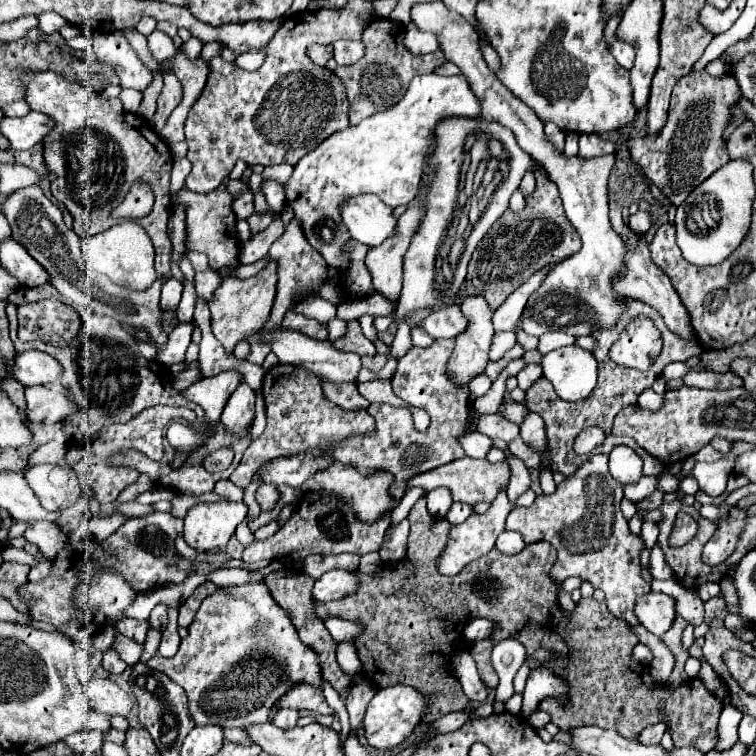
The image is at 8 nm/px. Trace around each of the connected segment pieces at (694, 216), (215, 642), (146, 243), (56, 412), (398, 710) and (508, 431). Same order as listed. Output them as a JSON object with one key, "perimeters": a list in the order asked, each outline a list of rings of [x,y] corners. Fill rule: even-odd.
{"perimeters":[[[[731,160],[717,170],[709,180],[699,184],[691,196],[676,209],[674,224],[676,241],[682,256],[695,266],[715,266],[727,258],[745,238],[751,224],[751,206],[755,200],[753,166],[745,160]],[[707,204],[713,214],[713,224],[707,224],[701,206]],[[715,210],[715,212],[713,212]]],[[[263,582],[229,586],[217,594],[225,592],[229,596],[223,602],[219,602],[215,594],[207,596],[201,602],[201,608],[187,628],[189,634],[181,640],[181,646],[173,658],[162,659],[157,655],[147,665],[167,674],[173,678],[173,682],[183,686],[189,698],[189,714],[197,726],[217,724],[223,728],[249,728],[253,724],[267,722],[269,708],[277,702],[277,696],[281,696],[281,692],[289,692],[299,682],[321,686],[321,670],[317,664],[317,654],[299,640],[289,616],[279,608],[277,602],[273,602]]],[[[123,220],[119,224],[115,224],[113,228],[109,228],[107,232],[101,232],[97,236],[91,238],[81,238],[81,250],[85,256],[85,262],[107,274],[115,284],[129,288],[129,290],[147,290],[151,288],[151,284],[157,280],[157,272],[155,272],[155,252],[153,252],[153,244],[147,236],[147,232],[133,220]]],[[[45,386],[27,388],[25,398],[25,416],[31,422],[57,422],[79,412],[79,406],[75,402],[61,396],[57,390],[47,390]]],[[[409,686],[379,688],[377,694],[373,696],[373,700],[367,708],[365,720],[363,720],[367,742],[375,748],[395,748],[399,744],[403,744],[413,734],[413,730],[421,724],[427,708],[429,708],[427,698],[415,688],[409,688]]],[[[483,414],[483,416],[479,416],[477,430],[483,432],[483,434],[487,434],[489,438],[505,440],[507,444],[513,442],[519,436],[519,426],[509,424],[509,420],[499,418],[497,414]]]]}

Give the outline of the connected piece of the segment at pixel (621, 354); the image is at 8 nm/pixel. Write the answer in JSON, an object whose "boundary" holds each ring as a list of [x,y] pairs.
{"boundary":[[[635,318],[615,342],[609,356],[623,366],[647,370],[660,354],[663,345],[653,322],[649,318]]]}

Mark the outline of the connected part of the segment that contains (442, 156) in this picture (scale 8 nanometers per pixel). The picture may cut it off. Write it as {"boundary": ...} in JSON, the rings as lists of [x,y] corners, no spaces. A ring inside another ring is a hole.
{"boundary":[[[443,120],[441,124],[437,124],[437,154],[433,154],[433,160],[425,166],[425,172],[429,172],[429,168],[437,168],[437,176],[429,184],[429,192],[425,196],[425,200],[427,200],[427,214],[425,214],[417,234],[413,236],[407,254],[405,254],[405,262],[403,262],[403,290],[401,290],[401,296],[399,296],[399,302],[397,302],[397,310],[391,316],[375,318],[374,324],[378,332],[387,330],[395,318],[403,320],[411,312],[417,312],[417,310],[423,310],[423,308],[435,308],[437,304],[453,304],[457,294],[459,294],[461,284],[465,282],[467,264],[471,260],[471,254],[473,254],[475,246],[485,236],[489,226],[507,210],[509,198],[519,188],[521,178],[527,172],[533,172],[533,174],[535,172],[543,172],[547,176],[545,168],[537,160],[533,160],[525,150],[519,148],[513,132],[509,132],[507,128],[501,128],[499,124],[485,124],[485,120]],[[475,132],[491,132],[491,136],[499,136],[499,142],[509,152],[509,166],[511,166],[511,170],[509,170],[509,176],[493,192],[487,210],[481,214],[481,218],[477,220],[477,224],[469,232],[465,244],[461,248],[453,248],[455,246],[455,232],[449,232],[449,226],[451,226],[453,210],[457,206],[459,170],[461,170],[461,164],[463,164],[463,146],[465,146],[467,136],[471,136]]]}

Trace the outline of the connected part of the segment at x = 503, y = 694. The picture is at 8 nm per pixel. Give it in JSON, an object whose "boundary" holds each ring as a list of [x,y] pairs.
{"boundary":[[[507,638],[495,645],[491,653],[492,666],[499,674],[495,700],[509,700],[513,696],[513,679],[526,659],[526,649],[518,640]]]}

